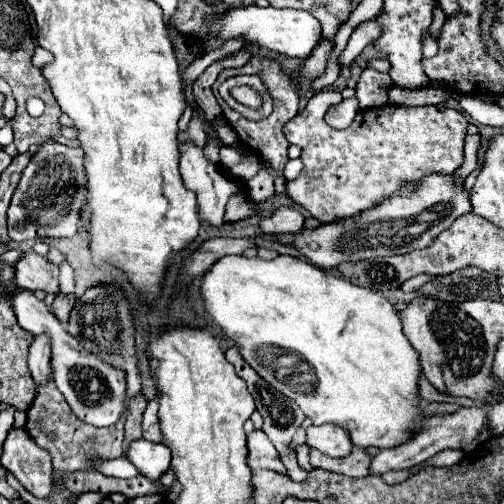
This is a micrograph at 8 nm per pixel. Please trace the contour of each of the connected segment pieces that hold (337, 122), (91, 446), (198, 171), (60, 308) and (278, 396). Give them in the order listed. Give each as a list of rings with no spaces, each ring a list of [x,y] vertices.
[[[348,98],[348,100],[342,100],[340,104],[332,106],[326,112],[326,120],[334,128],[348,128],[352,124],[352,120],[356,118],[356,112],[358,110],[360,110],[358,100],[356,98]]]
[[[50,380],[44,388],[38,388],[36,400],[28,410],[26,430],[40,448],[50,452],[52,466],[54,466],[52,480],[58,486],[62,486],[62,476],[76,472],[76,470],[90,468],[88,460],[92,456],[102,456],[102,458],[120,456],[122,438],[124,438],[124,420],[120,420],[120,424],[114,424],[108,428],[92,428],[92,426],[84,424],[80,418],[76,418],[72,414],[72,410],[68,408],[68,402],[64,400],[64,396],[60,396],[60,392],[56,392],[56,386]]]
[[[192,142],[180,144],[180,152],[180,176],[184,186],[198,198],[200,220],[210,226],[222,226],[224,206],[240,188],[226,180],[218,172],[218,166],[212,166],[212,162],[204,158],[204,150],[196,148]]]
[[[56,292],[54,304],[52,304],[52,312],[54,312],[54,316],[56,316],[62,324],[68,322],[70,310],[72,310],[72,306],[76,304],[76,300],[78,300],[76,294],[60,294],[60,292]]]
[[[232,346],[232,348],[226,350],[226,360],[228,360],[230,364],[234,364],[238,376],[242,376],[242,378],[246,380],[248,390],[250,390],[250,394],[254,396],[256,410],[258,410],[258,412],[262,414],[262,418],[264,418],[262,430],[268,434],[268,438],[272,440],[272,444],[274,444],[276,450],[280,452],[280,458],[282,458],[282,464],[286,466],[288,476],[290,476],[292,480],[296,480],[296,482],[306,480],[306,472],[298,466],[298,462],[296,462],[296,452],[290,448],[290,440],[292,440],[292,436],[296,434],[296,430],[300,428],[300,424],[304,422],[306,416],[300,412],[300,408],[296,408],[296,402],[294,402],[294,400],[288,400],[282,392],[276,392],[264,378],[260,378],[260,376],[244,362],[244,358],[240,356],[240,348],[238,348],[238,346]]]

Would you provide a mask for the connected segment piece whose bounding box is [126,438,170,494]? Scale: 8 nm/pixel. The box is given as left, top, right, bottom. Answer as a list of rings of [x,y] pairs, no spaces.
[[[144,438],[132,440],[126,450],[126,458],[138,468],[138,472],[144,478],[148,478],[152,484],[156,484],[160,494],[166,494],[170,490],[170,486],[160,484],[162,474],[170,468],[170,452],[168,452],[168,448],[164,448],[164,444],[148,442]]]

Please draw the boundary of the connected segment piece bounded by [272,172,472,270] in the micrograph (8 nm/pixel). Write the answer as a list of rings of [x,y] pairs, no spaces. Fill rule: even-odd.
[[[436,172],[426,174],[414,184],[402,184],[400,190],[386,198],[380,206],[368,208],[356,216],[342,218],[332,224],[320,224],[314,230],[302,228],[298,234],[290,236],[272,234],[272,240],[296,248],[314,266],[332,270],[342,262],[362,262],[368,258],[408,254],[416,248],[426,248],[440,232],[450,228],[456,218],[470,212],[470,192],[464,188],[464,184],[454,180],[454,174]]]

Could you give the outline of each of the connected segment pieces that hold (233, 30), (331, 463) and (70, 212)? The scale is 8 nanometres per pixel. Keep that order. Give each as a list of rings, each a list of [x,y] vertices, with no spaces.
[[[260,6],[232,8],[224,16],[210,18],[210,24],[212,24],[210,26],[210,36],[206,40],[200,40],[204,52],[220,48],[230,38],[244,36],[246,46],[254,44],[254,46],[264,46],[264,48],[270,48],[270,50],[286,54],[286,56],[308,58],[312,54],[312,50],[320,44],[320,36],[322,36],[322,26],[310,12],[292,10],[292,8],[282,8],[282,10],[272,8],[272,6],[268,6],[268,8],[260,8]]]
[[[354,448],[350,452],[350,456],[346,456],[346,458],[328,458],[322,452],[310,450],[310,464],[314,468],[344,474],[344,476],[350,476],[350,478],[368,476],[368,460],[370,460],[370,456],[366,456],[364,448]]]
[[[46,142],[32,156],[22,172],[8,208],[8,236],[14,242],[38,238],[64,238],[78,232],[80,210],[84,204],[84,152],[66,150],[64,144]]]

